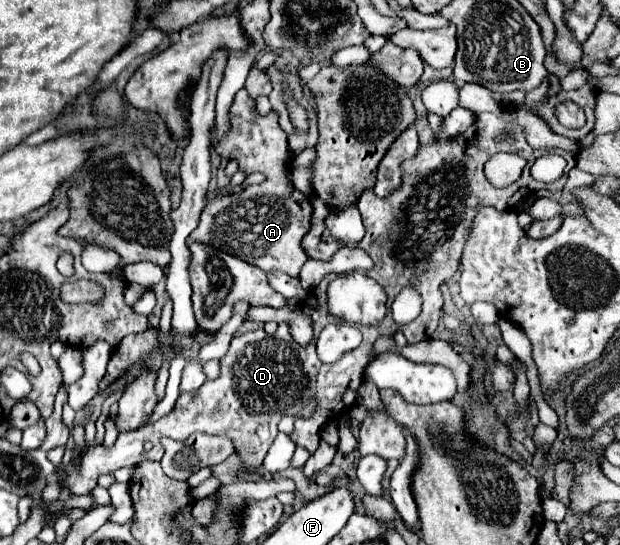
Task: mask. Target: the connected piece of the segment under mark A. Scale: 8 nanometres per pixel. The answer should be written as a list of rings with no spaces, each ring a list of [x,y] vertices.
[[[239,91],[229,109],[231,127],[219,137],[215,127],[211,127],[209,139],[219,157],[237,161],[239,171],[245,175],[263,173],[265,181],[259,185],[249,185],[239,193],[207,203],[199,227],[189,235],[187,245],[203,243],[233,257],[239,257],[263,271],[279,269],[287,275],[297,277],[303,263],[309,259],[301,247],[301,239],[311,227],[311,201],[307,195],[299,193],[291,183],[291,149],[285,131],[279,127],[277,113],[271,111],[261,115],[255,109],[255,101],[247,91]]]

